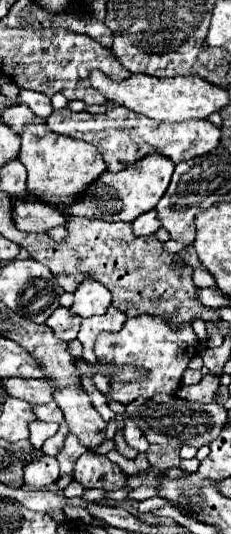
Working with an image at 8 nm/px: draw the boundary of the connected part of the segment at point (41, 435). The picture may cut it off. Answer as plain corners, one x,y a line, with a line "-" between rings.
35,419
33,423
29,423
29,431
31,431
29,441
33,443
33,447
41,449
43,443
45,443
45,439
49,439
51,435
55,435
57,429
59,429
57,423
41,423
41,421

